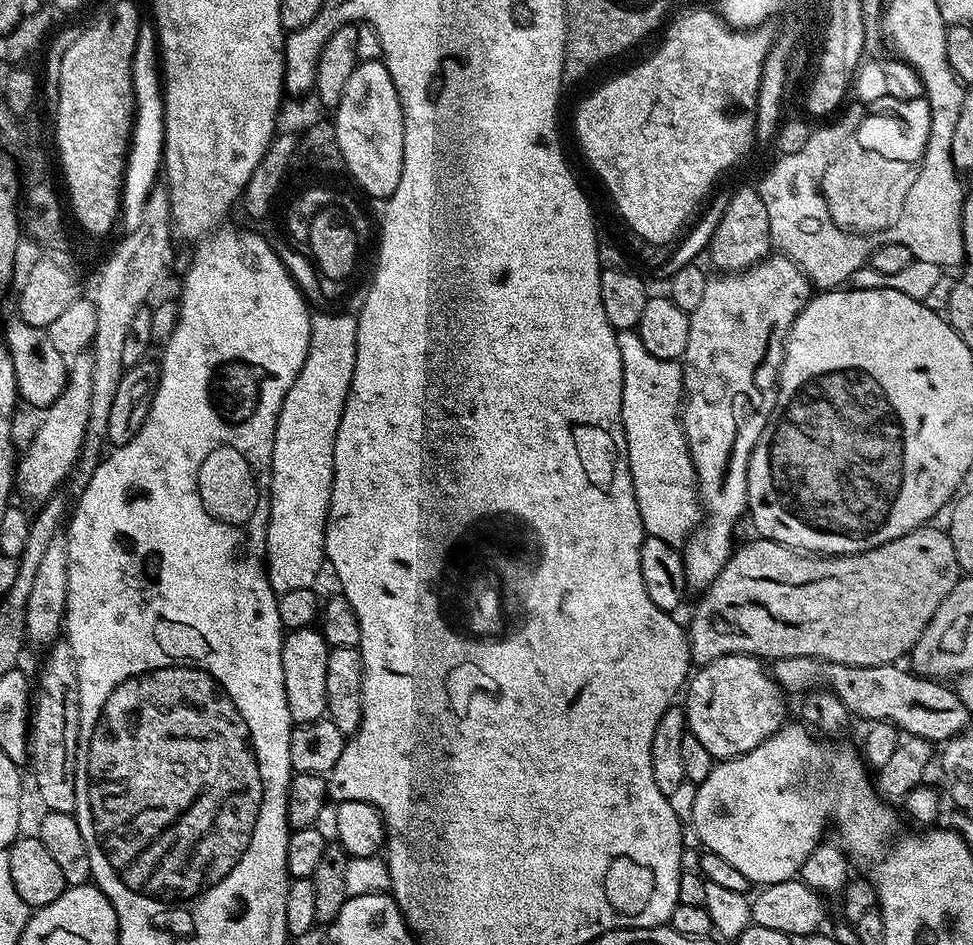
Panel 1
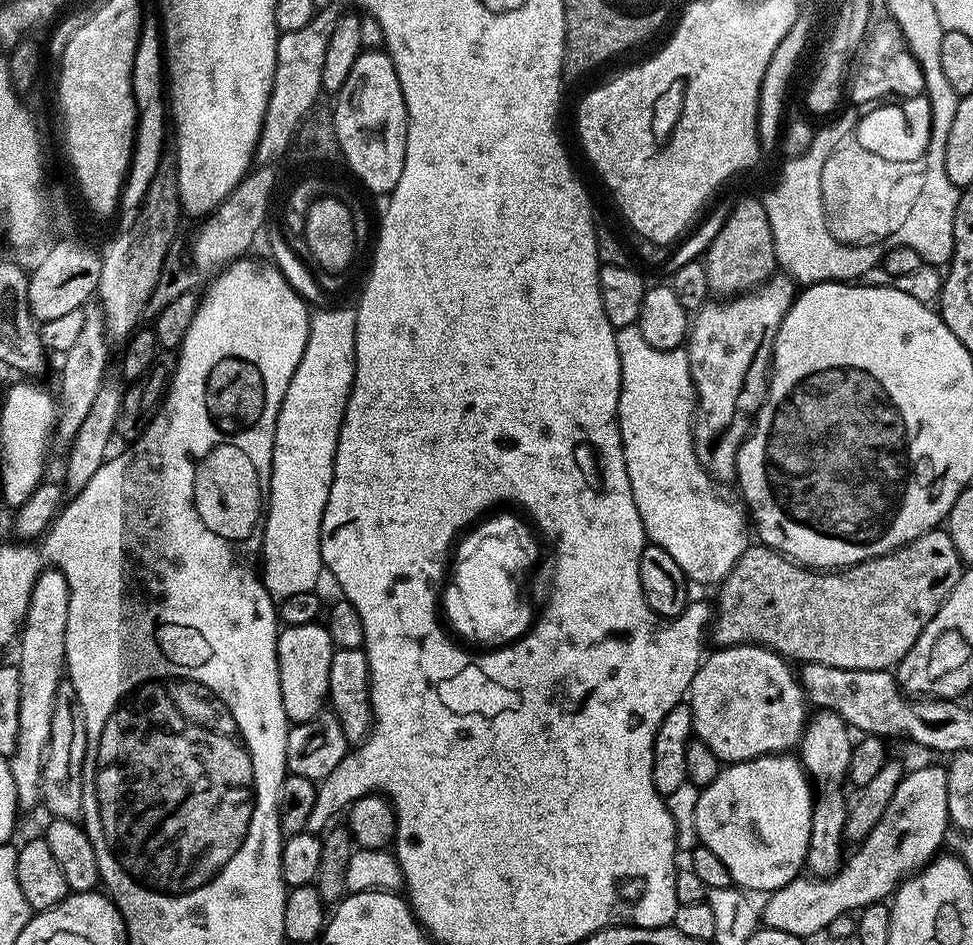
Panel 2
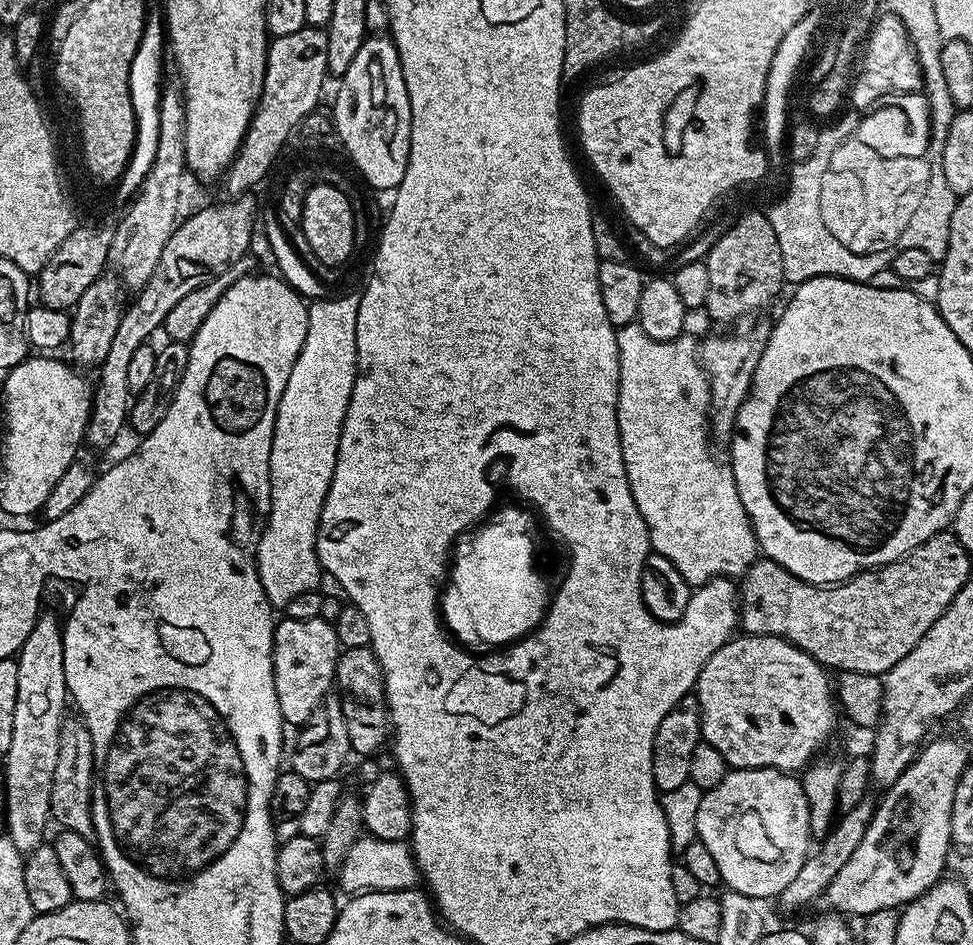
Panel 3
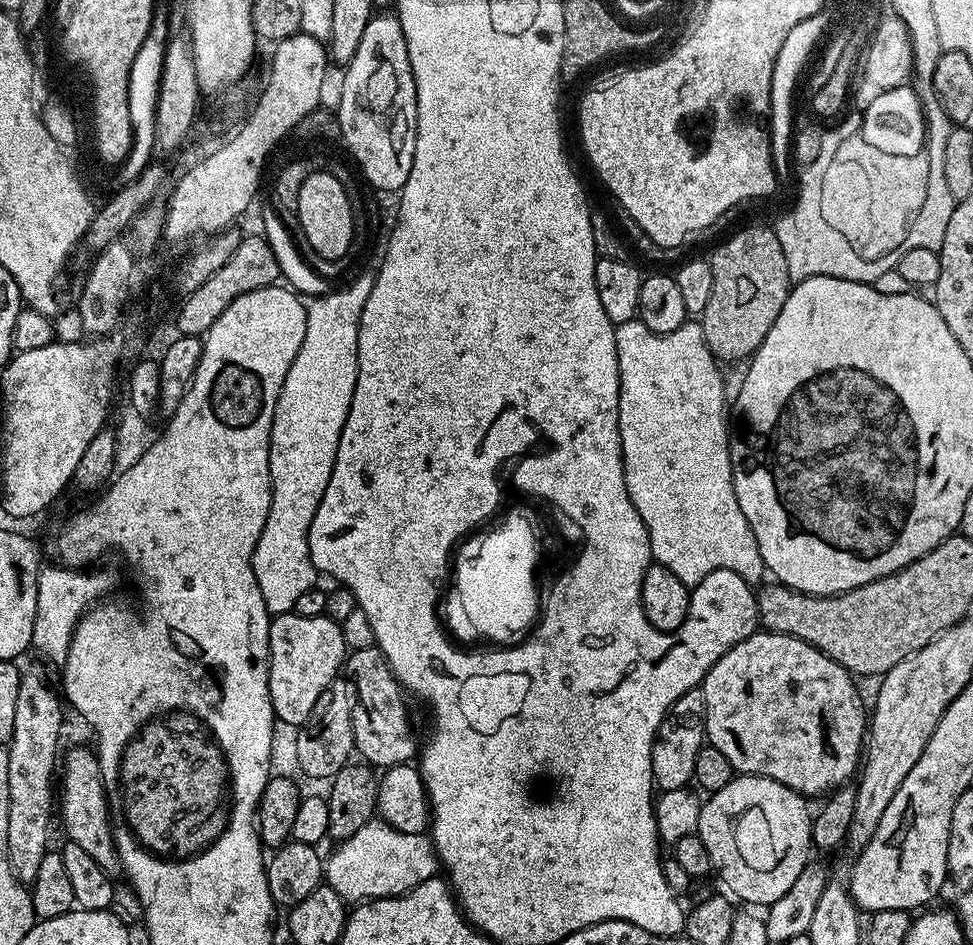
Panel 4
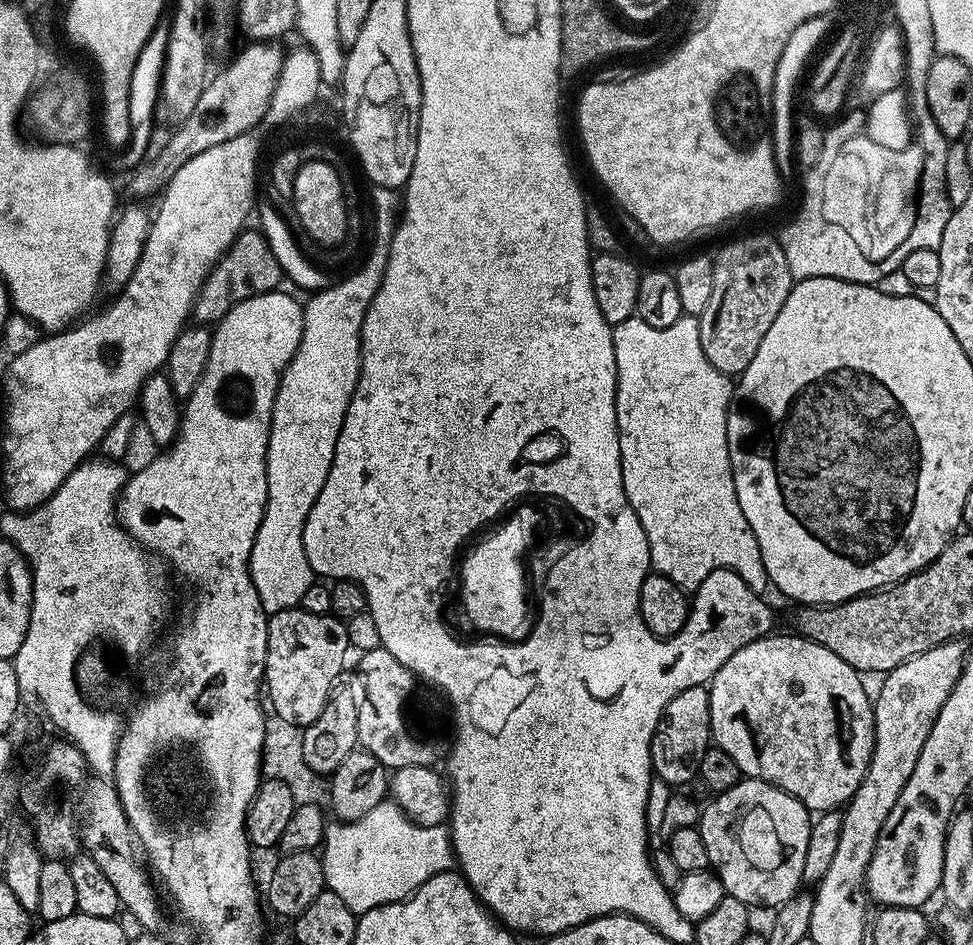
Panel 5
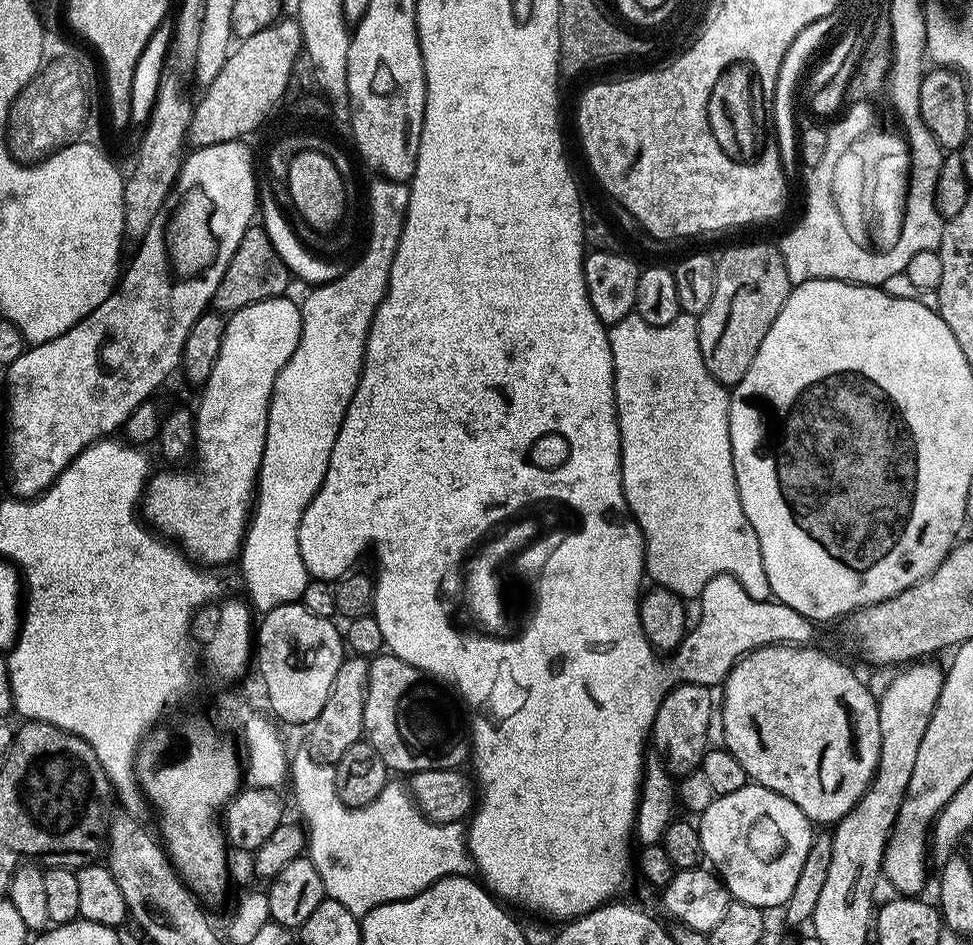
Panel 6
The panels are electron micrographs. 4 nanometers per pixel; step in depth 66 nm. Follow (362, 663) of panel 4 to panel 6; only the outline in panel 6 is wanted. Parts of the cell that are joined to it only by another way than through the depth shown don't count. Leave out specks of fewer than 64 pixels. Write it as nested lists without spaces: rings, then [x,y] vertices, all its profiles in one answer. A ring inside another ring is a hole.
[[[384,650],[368,660],[368,689],[364,703],[363,739],[367,740],[370,746],[374,746],[374,750],[378,750],[382,762],[386,762],[389,773],[392,774],[421,772],[426,770],[426,765],[432,764],[432,760],[413,758],[409,754],[408,748],[404,748],[399,734],[396,733],[394,709],[398,707],[398,698],[402,698],[406,685],[409,682],[414,682],[417,678],[418,670],[414,666],[410,666],[410,662],[398,658],[393,652]]]

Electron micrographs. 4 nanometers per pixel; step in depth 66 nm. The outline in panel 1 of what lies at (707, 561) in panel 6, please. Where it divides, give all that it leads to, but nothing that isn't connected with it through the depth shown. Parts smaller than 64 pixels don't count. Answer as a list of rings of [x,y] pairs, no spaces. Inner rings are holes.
[[[634,330],[617,331],[616,341],[622,354],[622,426],[638,514],[647,535],[680,546],[702,520],[696,471],[680,425],[684,369],[677,361],[654,358]]]

